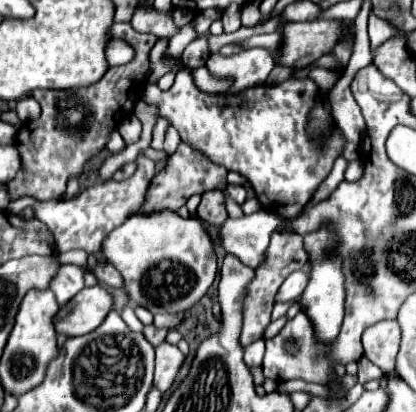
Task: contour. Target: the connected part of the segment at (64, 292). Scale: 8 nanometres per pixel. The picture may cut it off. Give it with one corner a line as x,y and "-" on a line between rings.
61,265
57,275
53,277
53,283
49,285
51,291
57,297
59,305
65,305
73,295
77,295
85,285
83,285
83,275
85,275
85,267
81,265

